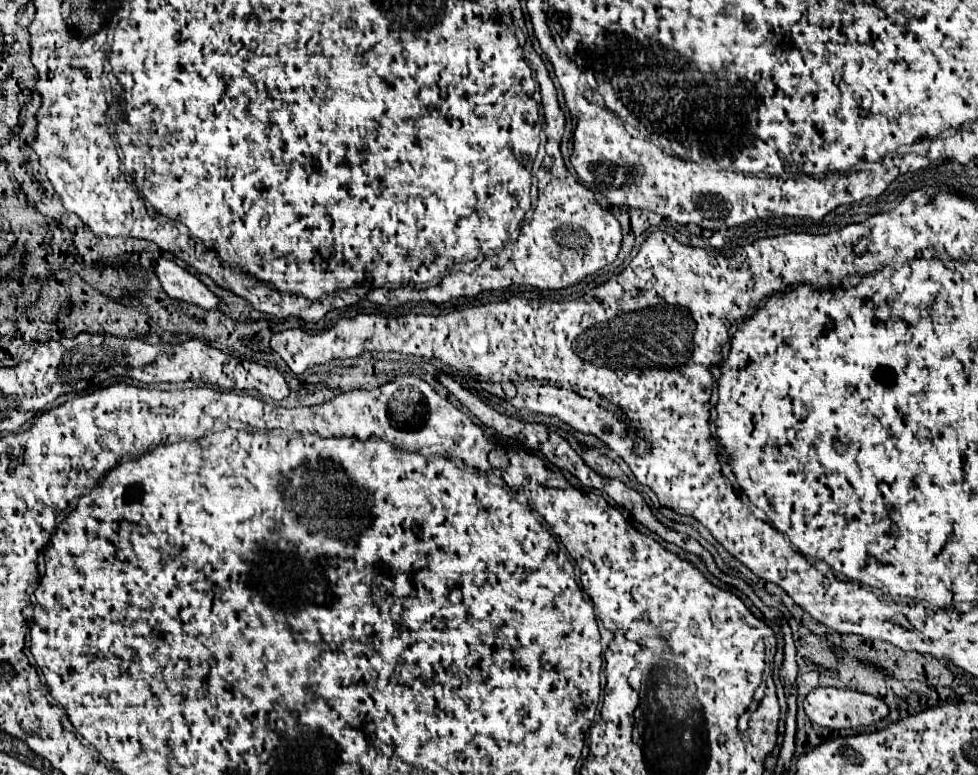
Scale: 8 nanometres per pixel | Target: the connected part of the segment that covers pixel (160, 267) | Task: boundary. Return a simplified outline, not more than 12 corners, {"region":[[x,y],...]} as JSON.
{"region":[[158,258],[156,274],[170,298],[218,310],[216,296],[186,268]]}

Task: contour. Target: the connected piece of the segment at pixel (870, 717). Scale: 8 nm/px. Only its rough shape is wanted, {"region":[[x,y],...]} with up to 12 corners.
{"region":[[814,688],[806,716],[824,728],[872,726],[888,706],[870,694]]}

